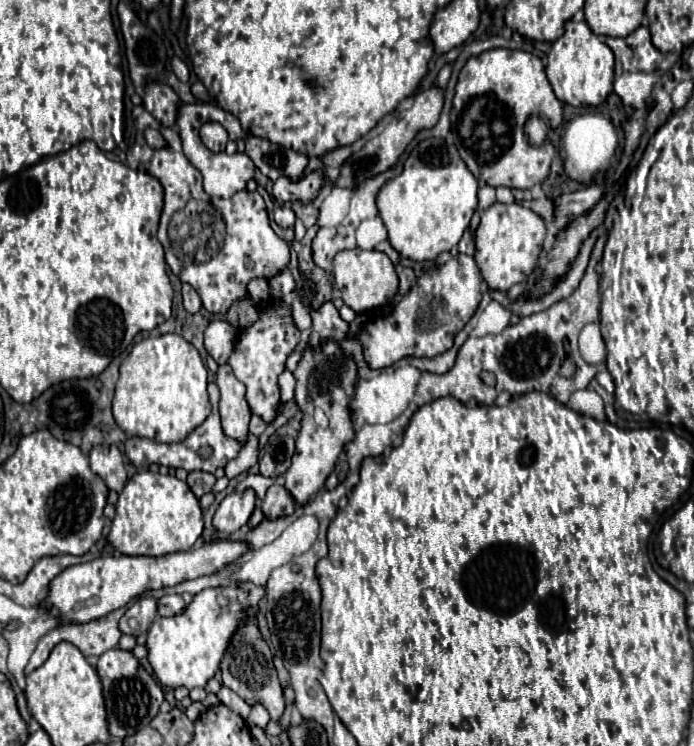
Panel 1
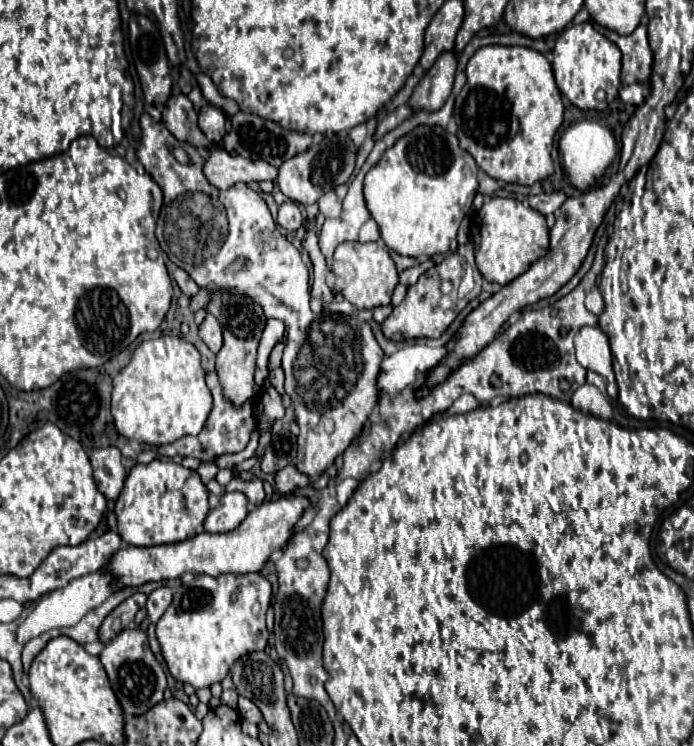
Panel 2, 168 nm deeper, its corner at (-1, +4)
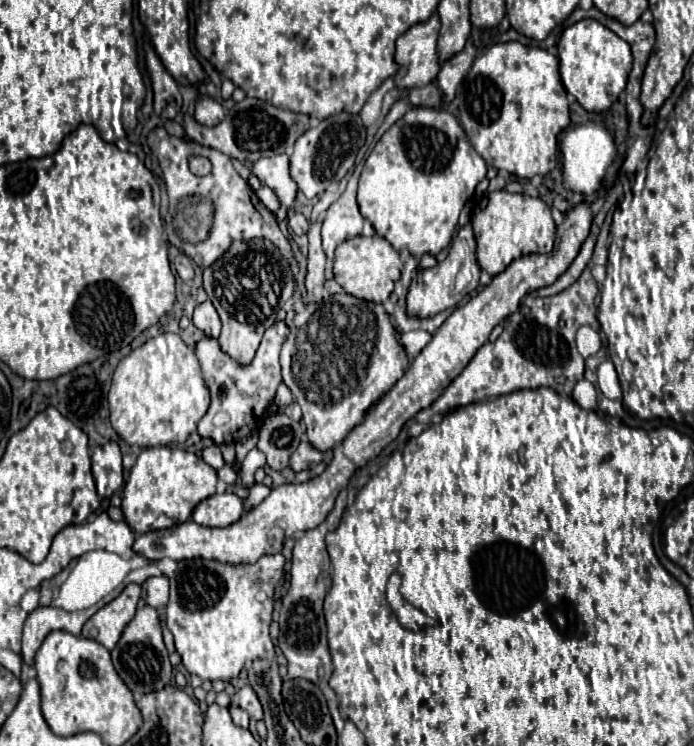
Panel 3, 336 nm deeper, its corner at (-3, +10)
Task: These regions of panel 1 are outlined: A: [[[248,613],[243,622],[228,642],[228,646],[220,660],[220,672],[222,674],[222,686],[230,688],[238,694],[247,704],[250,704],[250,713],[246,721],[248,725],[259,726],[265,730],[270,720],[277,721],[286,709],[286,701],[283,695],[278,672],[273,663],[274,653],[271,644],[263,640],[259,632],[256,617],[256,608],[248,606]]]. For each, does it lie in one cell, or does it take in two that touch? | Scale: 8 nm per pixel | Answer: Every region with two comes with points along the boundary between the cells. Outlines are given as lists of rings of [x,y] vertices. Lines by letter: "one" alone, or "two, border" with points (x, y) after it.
A: two, border (250, 705), (259, 702), (268, 711), (271, 718)

